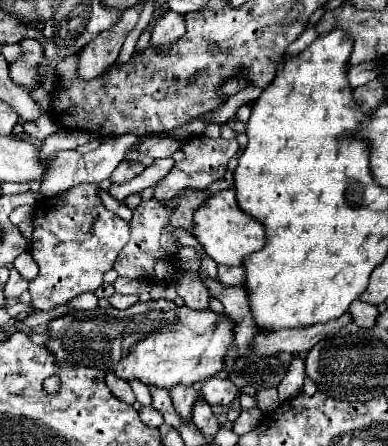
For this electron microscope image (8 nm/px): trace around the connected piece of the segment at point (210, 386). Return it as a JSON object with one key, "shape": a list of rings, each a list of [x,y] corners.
{"shape":[[[212,377],[202,383],[202,399],[208,401],[210,405],[228,405],[234,401],[236,395],[238,395],[238,389],[228,379]]]}

